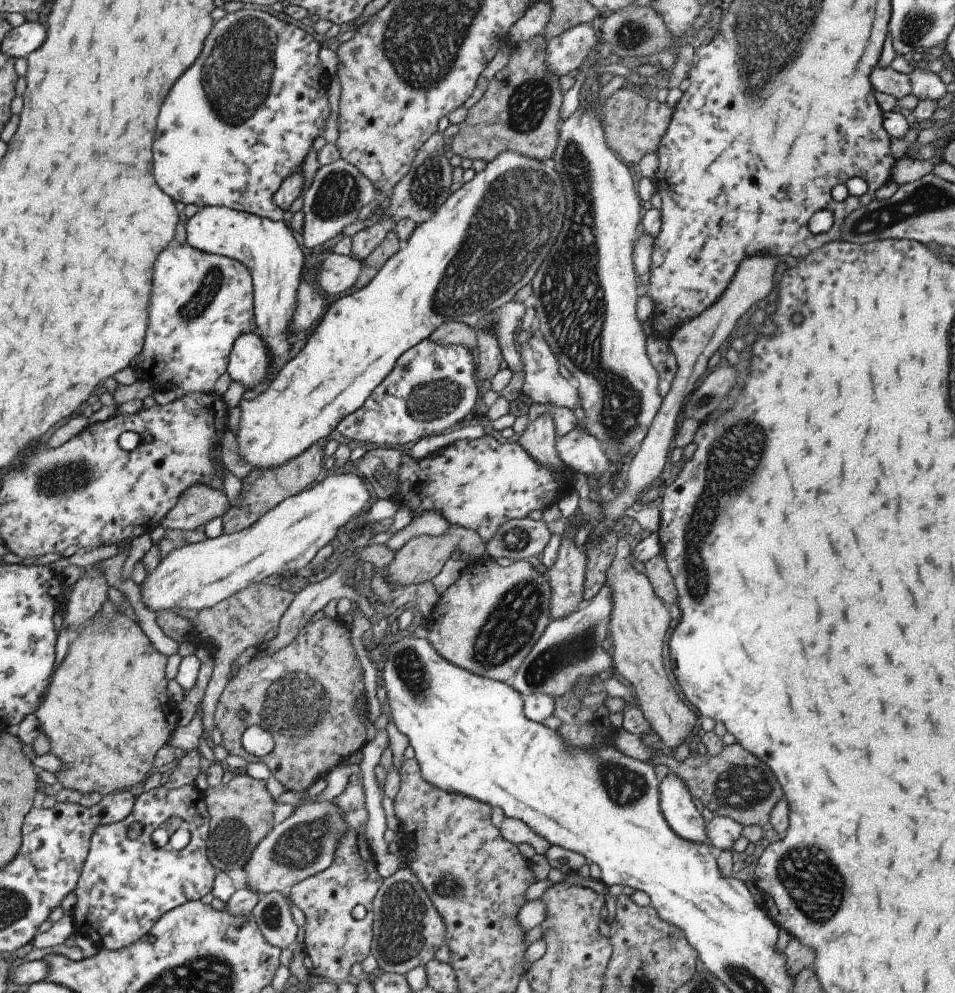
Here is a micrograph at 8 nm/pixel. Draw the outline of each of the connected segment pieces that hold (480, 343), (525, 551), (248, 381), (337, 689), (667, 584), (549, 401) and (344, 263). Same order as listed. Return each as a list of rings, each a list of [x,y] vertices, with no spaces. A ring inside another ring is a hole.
[[[477,330],[477,346],[475,351],[477,374],[476,380],[490,380],[499,370],[503,354],[499,342],[491,331]]]
[[[530,517],[508,520],[504,522],[496,535],[492,535],[491,539],[486,541],[487,550],[483,556],[494,557],[495,559],[506,556],[512,561],[523,561],[530,556],[540,556],[550,537],[548,524],[543,520],[534,520]]]
[[[243,332],[234,341],[227,373],[242,382],[246,391],[258,386],[269,371],[269,352],[257,332]]]
[[[334,612],[319,620],[310,621],[299,635],[285,648],[267,657],[255,656],[249,663],[239,667],[239,672],[227,682],[217,703],[215,735],[229,754],[241,756],[246,762],[263,762],[287,791],[308,790],[320,776],[338,766],[361,750],[366,741],[366,720],[356,709],[358,700],[366,701],[364,671],[358,654],[350,641],[350,627],[338,619]],[[250,725],[268,729],[274,737],[272,752],[256,759],[242,746],[242,735]]]
[[[662,554],[656,555],[644,564],[647,570],[645,575],[651,582],[656,596],[668,606],[676,604],[678,595],[674,579]]]
[[[536,331],[533,338],[522,347],[518,344],[521,352],[521,361],[523,362],[523,370],[526,372],[522,392],[528,395],[533,402],[544,405],[553,405],[554,408],[566,407],[576,414],[582,412],[579,390],[573,381],[567,381],[562,377],[558,368],[560,368],[560,360],[555,352],[548,346],[548,343]]]
[[[330,253],[319,264],[317,284],[326,294],[342,294],[358,278],[363,261],[350,255]]]

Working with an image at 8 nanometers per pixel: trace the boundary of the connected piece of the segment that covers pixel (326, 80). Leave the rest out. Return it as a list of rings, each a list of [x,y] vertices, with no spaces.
[[[246,8],[228,13],[221,20],[215,22],[210,36],[206,38],[202,56],[198,56],[198,60],[192,64],[192,68],[188,68],[180,76],[180,80],[174,84],[174,88],[170,90],[168,98],[162,104],[162,110],[158,116],[158,136],[154,138],[154,178],[156,178],[158,186],[168,196],[172,196],[176,202],[197,204],[200,207],[207,205],[228,207],[271,221],[282,221],[284,211],[274,204],[273,194],[281,187],[287,176],[292,175],[303,165],[308,150],[312,148],[312,142],[318,136],[322,136],[324,128],[326,128],[326,120],[330,118],[329,86],[332,76],[321,65],[320,47],[320,43],[312,35],[268,12],[264,12],[264,10]]]

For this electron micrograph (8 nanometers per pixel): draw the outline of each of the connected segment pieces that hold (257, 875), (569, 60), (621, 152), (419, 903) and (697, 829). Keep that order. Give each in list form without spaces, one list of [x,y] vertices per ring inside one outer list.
[[[331,802],[298,807],[284,822],[273,826],[249,856],[243,866],[247,887],[260,896],[272,891],[288,894],[295,884],[332,864],[338,839],[346,829],[341,812]]]
[[[582,23],[571,29],[565,30],[558,37],[552,37],[548,40],[546,49],[545,66],[550,72],[553,72],[558,80],[563,74],[568,74],[572,70],[583,68],[584,58],[590,54],[591,50],[597,50],[600,47],[600,38],[596,35],[596,23]]]
[[[626,85],[616,90],[598,108],[597,117],[603,124],[609,147],[627,165],[637,167],[648,153],[656,153],[673,117],[674,108],[656,99],[646,99]]]
[[[408,866],[383,879],[373,900],[373,929],[371,954],[386,973],[404,975],[416,966],[425,966],[434,959],[438,948],[446,944],[444,921]]]
[[[668,774],[660,780],[659,803],[670,828],[684,840],[710,846],[707,826],[696,809],[693,795],[678,775]]]

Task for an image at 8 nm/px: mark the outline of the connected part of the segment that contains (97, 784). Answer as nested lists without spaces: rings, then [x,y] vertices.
[[[109,599],[104,601],[99,613],[93,617],[91,623],[82,627],[77,632],[77,637],[69,643],[69,649],[66,657],[60,664],[60,667],[54,671],[51,685],[44,702],[37,708],[35,715],[39,720],[39,727],[44,731],[51,743],[50,752],[62,759],[65,766],[64,769],[57,773],[58,782],[63,788],[77,790],[86,794],[92,791],[100,792],[102,796],[114,792],[114,790],[128,790],[134,784],[140,784],[151,774],[154,767],[154,758],[159,748],[168,744],[171,734],[178,726],[179,710],[176,702],[174,702],[166,693],[168,680],[166,678],[165,668],[167,667],[167,656],[158,652],[156,647],[148,639],[148,636],[142,631],[137,621],[132,618],[129,613],[118,608]]]

